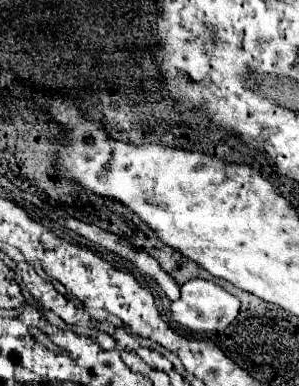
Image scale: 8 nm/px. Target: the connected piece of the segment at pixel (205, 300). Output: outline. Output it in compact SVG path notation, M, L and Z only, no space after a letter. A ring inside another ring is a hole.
M192 279L181 285L181 297L171 303L171 317L193 331L223 331L240 310L240 301L213 281Z

